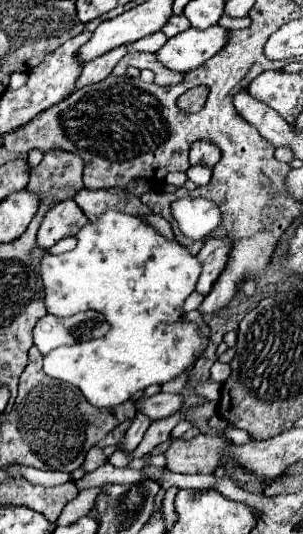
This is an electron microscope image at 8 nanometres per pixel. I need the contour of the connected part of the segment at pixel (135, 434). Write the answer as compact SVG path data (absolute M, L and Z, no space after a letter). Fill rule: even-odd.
M136 415L136 419L132 421L130 429L126 431L126 435L124 435L122 443L120 443L120 449L124 453L132 453L138 447L138 443L142 441L142 437L144 437L144 433L146 433L146 429L148 429L150 423L152 423L150 419L146 419L142 415Z

